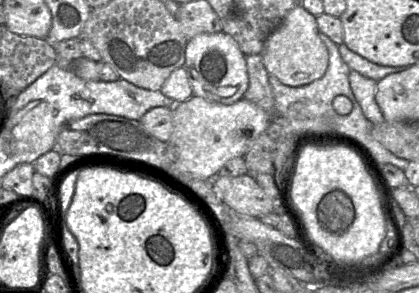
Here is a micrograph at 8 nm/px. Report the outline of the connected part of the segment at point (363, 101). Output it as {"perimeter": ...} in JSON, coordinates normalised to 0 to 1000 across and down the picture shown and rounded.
{"perimeter":[[[838,239],[833,249],[833,283],[842,321],[859,355],[871,399],[893,427],[921,413],[895,338],[900,280],[847,239]]]}

